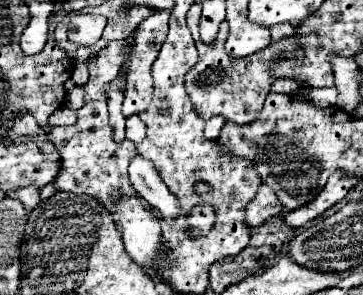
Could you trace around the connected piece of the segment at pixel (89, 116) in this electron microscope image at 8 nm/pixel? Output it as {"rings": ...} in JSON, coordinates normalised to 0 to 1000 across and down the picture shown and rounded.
{"rings":[[[306,142],[300,156],[278,163],[262,197],[251,203],[256,224],[245,231],[245,278],[229,298],[234,312],[234,353],[207,373],[212,380],[212,420],[185,434],[146,427],[129,447],[135,481],[157,502],[168,522],[168,576],[157,603],[146,610],[146,631],[174,651],[201,658],[245,658],[267,671],[311,732],[322,780],[339,800],[344,847],[355,875],[383,895],[410,936],[438,942],[460,915],[460,875],[466,854],[444,814],[444,746],[421,732],[421,712],[410,692],[366,644],[350,590],[350,563],[366,529],[377,529],[377,508],[361,481],[317,481],[311,434],[300,420],[300,380],[289,346],[289,285],[300,285],[328,231],[333,231],[333,169],[339,142]]]}

